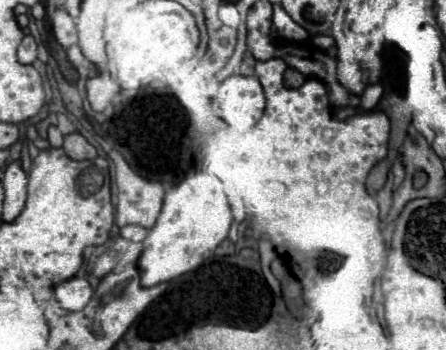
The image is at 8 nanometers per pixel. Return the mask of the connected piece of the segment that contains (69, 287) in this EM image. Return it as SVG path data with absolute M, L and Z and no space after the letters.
M74 277L74 279L68 279L68 281L60 283L54 289L54 295L56 295L56 301L58 301L58 305L62 309L66 309L66 311L80 311L90 301L92 287L90 287L90 283L86 279Z

